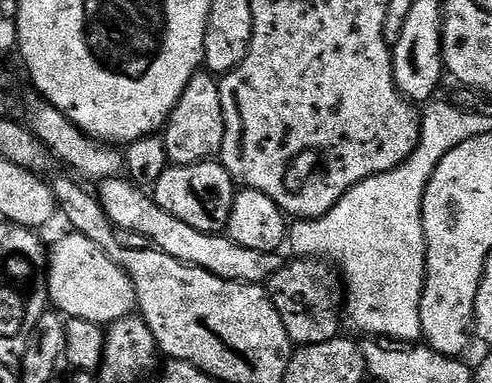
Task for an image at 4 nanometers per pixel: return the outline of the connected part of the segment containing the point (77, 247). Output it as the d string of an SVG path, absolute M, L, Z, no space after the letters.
M68 232L65 238L57 240L53 250L51 247L46 258L46 281L49 303L68 318L111 324L137 309L136 286L130 275L114 264L94 240L86 240L86 236L75 232Z

